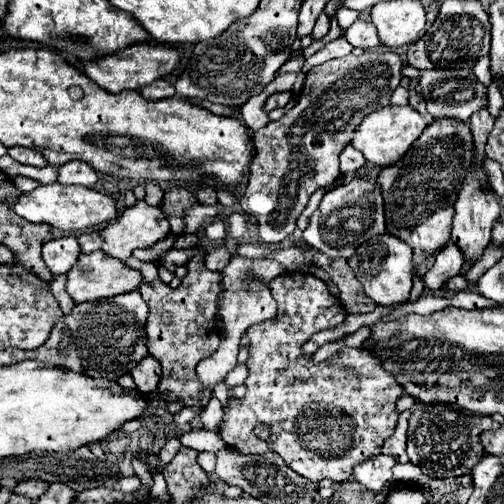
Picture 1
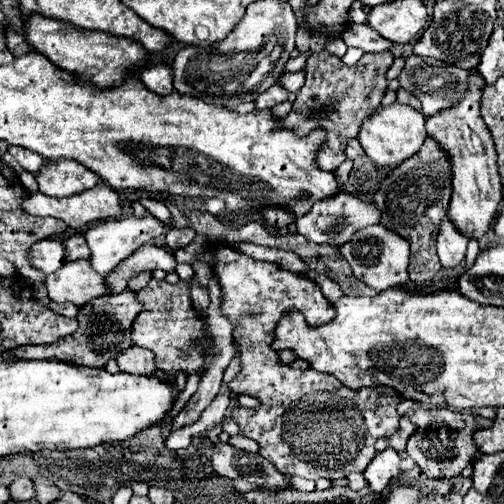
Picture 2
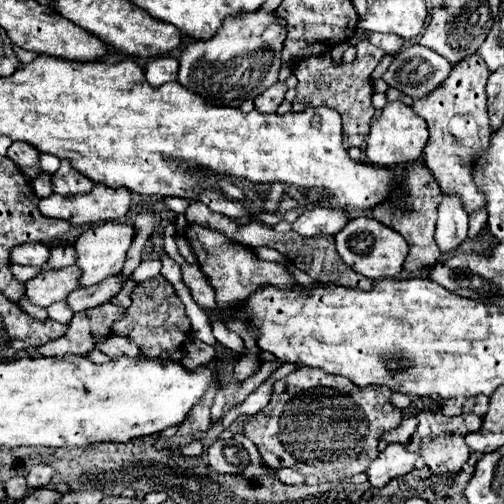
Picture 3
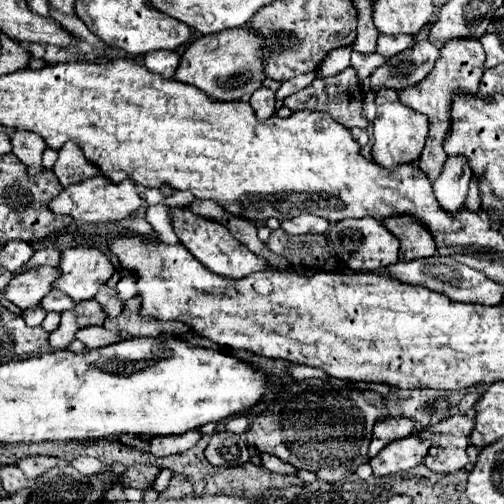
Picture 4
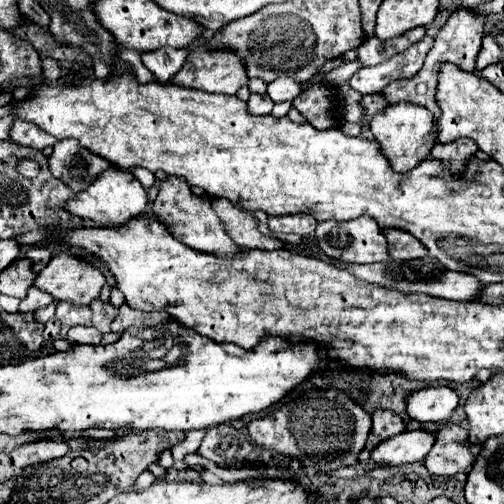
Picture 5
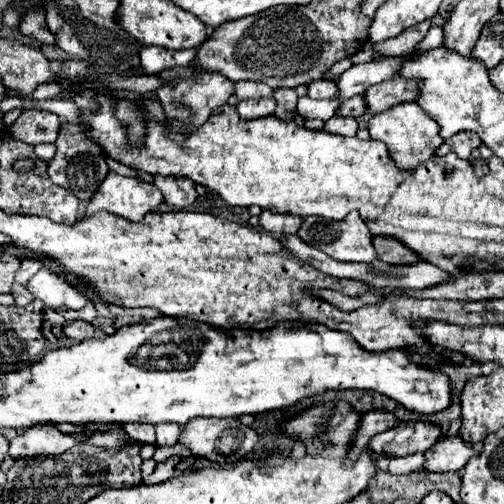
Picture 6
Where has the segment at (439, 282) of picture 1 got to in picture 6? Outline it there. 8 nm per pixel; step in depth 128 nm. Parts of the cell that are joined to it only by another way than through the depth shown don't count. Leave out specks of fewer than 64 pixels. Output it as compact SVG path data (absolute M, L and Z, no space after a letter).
M458 132L456 136L448 138L440 150L436 150L438 156L446 156L448 152L456 152L460 154L462 158L470 158L470 152L474 148L478 148L482 142L480 138L476 136L476 132Z

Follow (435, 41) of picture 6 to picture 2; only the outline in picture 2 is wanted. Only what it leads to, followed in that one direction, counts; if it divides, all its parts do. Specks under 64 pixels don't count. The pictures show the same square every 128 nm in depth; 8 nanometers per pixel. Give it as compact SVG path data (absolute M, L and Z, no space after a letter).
M412 54L410 58L406 58L406 66L400 72L398 80L400 80L402 88L408 88L416 94L416 98L422 102L422 114L426 118L430 118L432 114L438 114L440 110L456 106L464 98L464 94L468 92L468 76L470 76L470 72L460 70L456 66L440 64L440 60L424 60L424 58L418 58Z

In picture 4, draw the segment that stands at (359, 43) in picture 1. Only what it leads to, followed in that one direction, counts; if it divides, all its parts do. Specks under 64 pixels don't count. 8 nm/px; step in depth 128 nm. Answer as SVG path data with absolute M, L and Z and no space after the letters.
M380 34L378 36L378 48L376 48L376 52L382 54L384 58L392 58L398 52L410 48L412 44L414 44L412 36L384 36L384 34Z

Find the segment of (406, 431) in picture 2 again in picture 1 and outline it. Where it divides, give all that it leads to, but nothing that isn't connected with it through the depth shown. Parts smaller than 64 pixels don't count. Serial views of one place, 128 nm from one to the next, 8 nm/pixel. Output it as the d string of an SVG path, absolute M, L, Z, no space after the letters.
M402 412L402 414L400 414L400 420L398 420L398 426L396 426L394 436L388 438L386 444L384 444L384 448L382 448L382 452L394 456L396 462L408 462L408 454L406 454L408 418L410 418L410 412Z

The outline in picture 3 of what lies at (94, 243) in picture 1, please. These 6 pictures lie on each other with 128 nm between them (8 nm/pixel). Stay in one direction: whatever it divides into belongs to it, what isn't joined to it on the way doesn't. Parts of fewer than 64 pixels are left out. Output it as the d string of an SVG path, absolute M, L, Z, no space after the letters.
M66 244L66 246L56 246L52 248L52 264L48 264L48 268L62 268L62 266L70 266L76 262L76 254L74 254L74 246Z

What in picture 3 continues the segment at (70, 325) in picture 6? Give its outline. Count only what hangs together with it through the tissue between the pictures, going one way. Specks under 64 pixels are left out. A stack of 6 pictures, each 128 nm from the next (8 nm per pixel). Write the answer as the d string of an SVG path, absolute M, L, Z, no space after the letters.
M112 334L108 340L100 342L98 344L98 350L102 350L104 354L108 354L110 358L120 358L120 356L126 356L126 358L140 358L140 348L136 342L128 340L126 336L116 336Z

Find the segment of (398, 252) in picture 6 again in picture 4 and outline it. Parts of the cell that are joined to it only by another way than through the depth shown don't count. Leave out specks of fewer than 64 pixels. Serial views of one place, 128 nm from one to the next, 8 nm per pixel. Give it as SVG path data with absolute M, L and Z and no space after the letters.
M390 216L384 220L384 226L400 240L400 260L418 260L430 258L436 254L436 242L430 230L412 216Z

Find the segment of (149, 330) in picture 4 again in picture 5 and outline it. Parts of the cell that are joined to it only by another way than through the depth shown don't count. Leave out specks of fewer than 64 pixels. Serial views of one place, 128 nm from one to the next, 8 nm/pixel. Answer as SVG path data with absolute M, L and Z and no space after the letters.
M122 304L118 316L112 322L112 330L124 332L126 328L148 328L148 326L164 324L168 320L170 316L166 312L136 312L128 304Z

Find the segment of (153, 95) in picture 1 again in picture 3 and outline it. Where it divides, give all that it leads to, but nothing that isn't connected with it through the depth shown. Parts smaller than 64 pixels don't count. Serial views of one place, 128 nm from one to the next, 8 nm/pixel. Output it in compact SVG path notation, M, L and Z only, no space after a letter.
M160 56L160 58L152 58L146 64L146 80L154 88L158 88L166 82L174 82L176 74L178 74L178 60L176 58Z

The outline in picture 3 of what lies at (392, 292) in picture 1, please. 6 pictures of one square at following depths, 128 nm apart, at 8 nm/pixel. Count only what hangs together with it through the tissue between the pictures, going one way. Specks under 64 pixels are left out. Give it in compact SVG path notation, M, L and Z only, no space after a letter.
M368 216L354 218L344 232L336 236L336 248L340 258L358 274L370 278L370 280L382 280L382 278L396 278L402 272L402 264L408 256L408 242L388 228L386 224L380 224L378 220L372 220Z

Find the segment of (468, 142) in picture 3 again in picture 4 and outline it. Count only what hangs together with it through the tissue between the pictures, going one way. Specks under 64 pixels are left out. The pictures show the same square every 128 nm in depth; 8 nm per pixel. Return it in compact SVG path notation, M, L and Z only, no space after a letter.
M456 40L456 44L444 44L440 48L440 60L436 62L436 68L424 84L416 84L416 88L406 88L400 92L400 102L410 106L414 112L426 114L430 120L430 134L426 138L426 146L418 158L418 168L428 176L428 180L436 180L442 172L442 164L446 162L446 152L442 148L444 138L448 136L452 128L452 94L462 92L462 94L478 94L478 84L484 74L484 50L480 48L478 40Z

